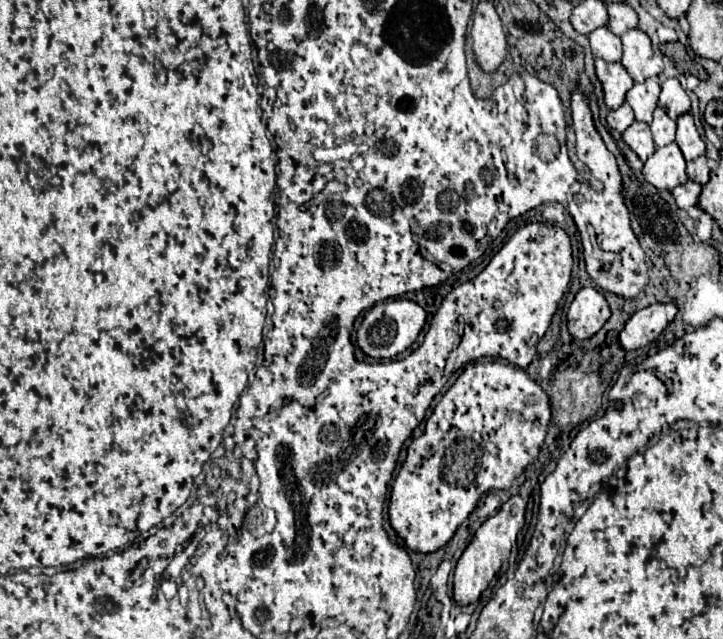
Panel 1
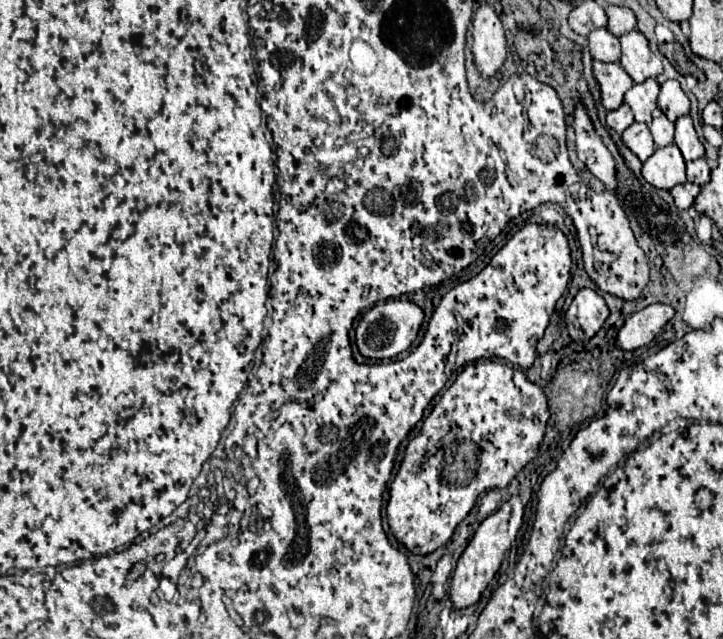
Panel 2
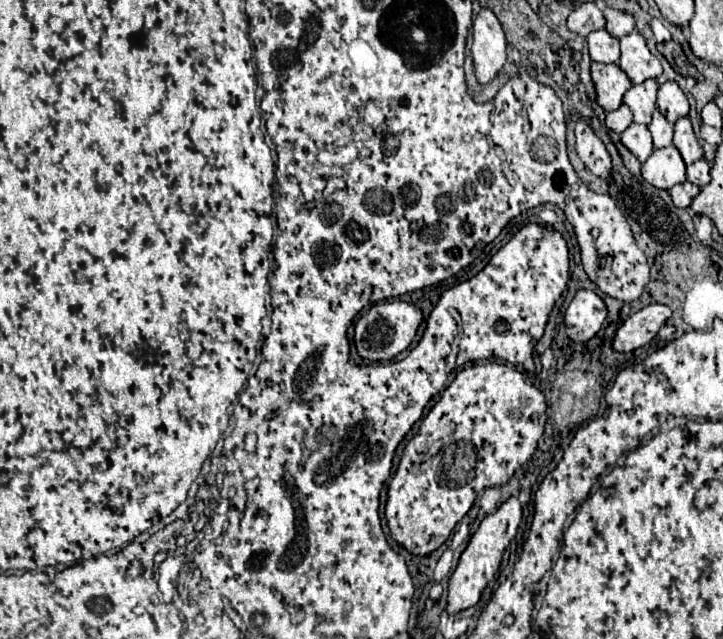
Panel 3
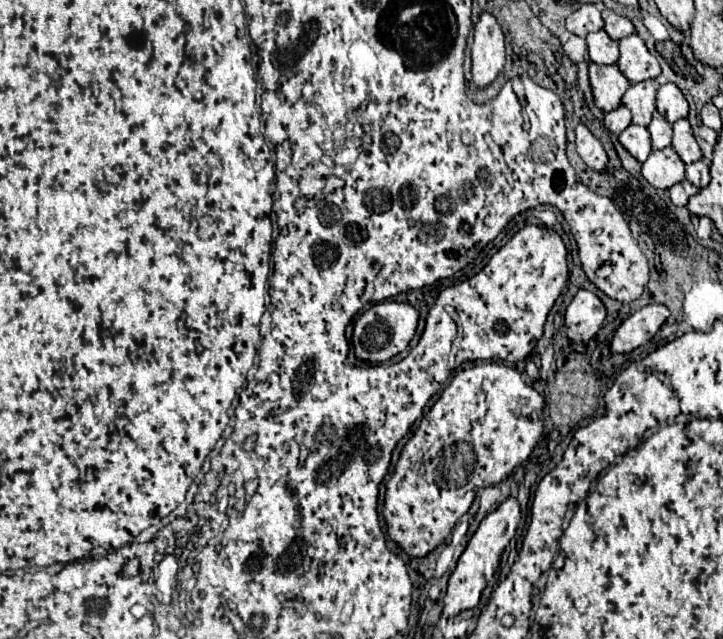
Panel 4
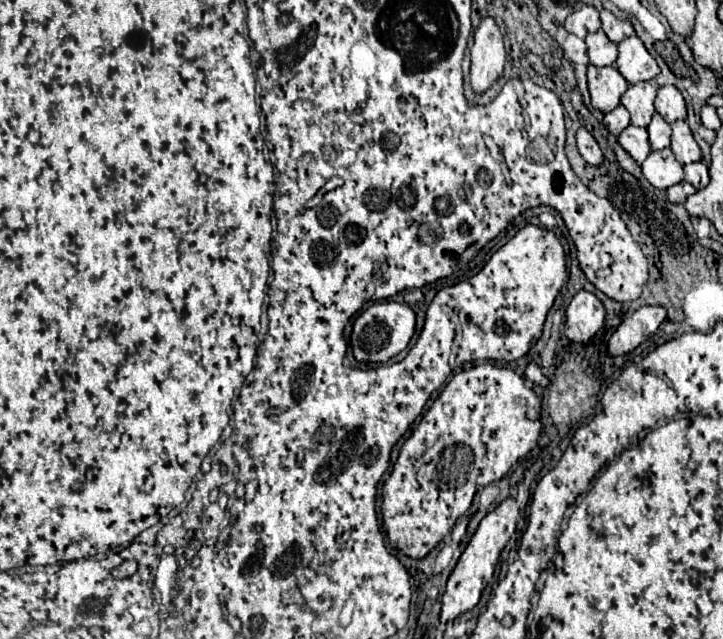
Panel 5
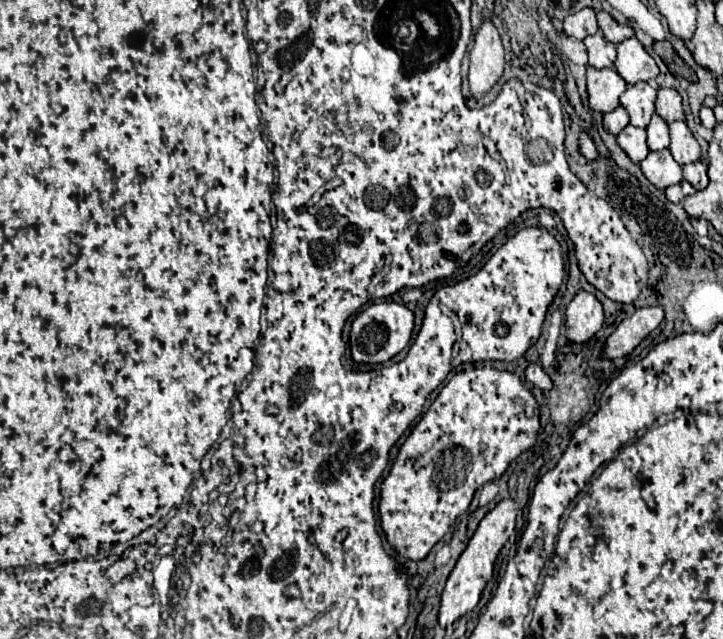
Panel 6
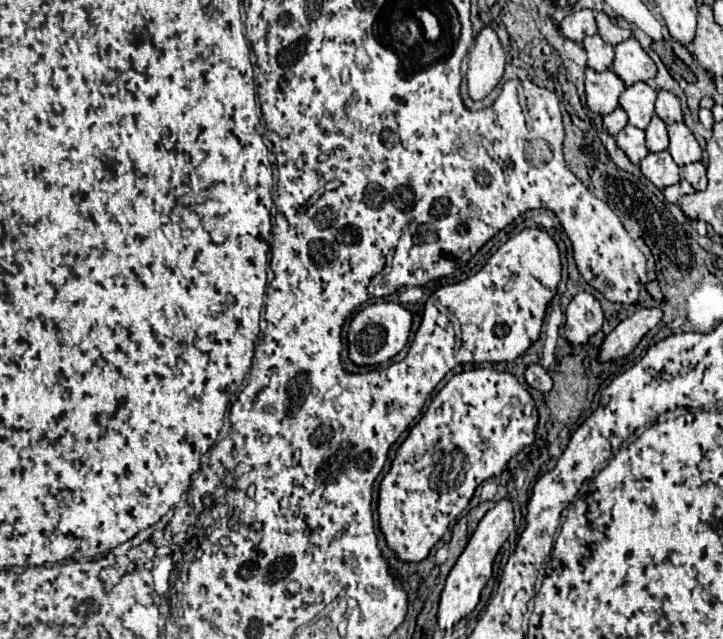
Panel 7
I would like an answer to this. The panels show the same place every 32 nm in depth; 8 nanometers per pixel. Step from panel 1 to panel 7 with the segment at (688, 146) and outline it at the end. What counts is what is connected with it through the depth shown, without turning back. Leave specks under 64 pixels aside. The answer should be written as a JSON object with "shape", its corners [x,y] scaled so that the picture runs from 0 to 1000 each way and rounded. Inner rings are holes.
{"shape":[[[946,191],[927,194],[924,197],[924,216],[927,216],[924,238],[941,263],[954,257],[954,254],[965,254],[971,247],[971,232],[963,222],[960,210],[949,200]]]}

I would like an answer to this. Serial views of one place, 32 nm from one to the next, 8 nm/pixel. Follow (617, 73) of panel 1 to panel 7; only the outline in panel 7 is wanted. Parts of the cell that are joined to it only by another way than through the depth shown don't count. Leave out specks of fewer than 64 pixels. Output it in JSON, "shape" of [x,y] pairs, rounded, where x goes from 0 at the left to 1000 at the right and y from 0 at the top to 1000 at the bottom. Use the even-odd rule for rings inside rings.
{"shape":[[[811,110],[811,166],[827,178],[844,178],[855,169],[855,153],[866,141],[863,128],[846,113]]]}

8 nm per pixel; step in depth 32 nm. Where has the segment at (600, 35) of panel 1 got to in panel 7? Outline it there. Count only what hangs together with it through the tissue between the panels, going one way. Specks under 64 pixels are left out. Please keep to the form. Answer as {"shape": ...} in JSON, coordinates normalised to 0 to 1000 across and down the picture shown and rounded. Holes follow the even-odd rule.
{"shape":[[[822,53],[822,56],[811,56],[805,66],[808,78],[811,78],[811,103],[824,110],[824,113],[835,113],[846,106],[846,94],[849,94],[849,72],[835,69],[835,63]]]}

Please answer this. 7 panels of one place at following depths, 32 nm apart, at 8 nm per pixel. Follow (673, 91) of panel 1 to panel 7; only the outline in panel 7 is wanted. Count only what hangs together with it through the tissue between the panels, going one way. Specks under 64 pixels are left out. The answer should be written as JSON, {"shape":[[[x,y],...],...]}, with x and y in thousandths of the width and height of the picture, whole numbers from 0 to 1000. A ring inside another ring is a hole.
{"shape":[[[910,144],[910,153],[907,153],[907,178],[921,191],[921,194],[929,194],[929,191],[941,191],[943,188],[943,172],[941,172],[941,156],[929,147],[929,144]]]}

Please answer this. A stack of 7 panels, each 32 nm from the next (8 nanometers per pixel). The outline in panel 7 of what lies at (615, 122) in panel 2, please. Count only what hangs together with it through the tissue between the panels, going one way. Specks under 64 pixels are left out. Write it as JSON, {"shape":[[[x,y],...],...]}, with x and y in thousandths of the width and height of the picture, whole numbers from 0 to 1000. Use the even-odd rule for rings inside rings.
{"shape":[[[852,169],[849,175],[833,182],[833,194],[835,194],[835,203],[838,203],[841,210],[852,213],[852,210],[869,194],[869,182],[866,182],[866,175],[863,175],[860,169]]]}

